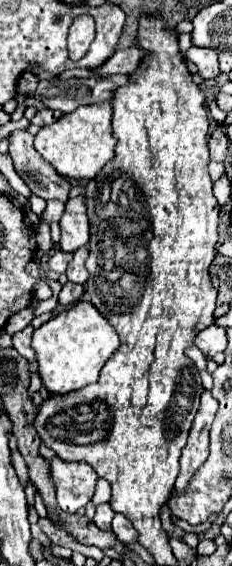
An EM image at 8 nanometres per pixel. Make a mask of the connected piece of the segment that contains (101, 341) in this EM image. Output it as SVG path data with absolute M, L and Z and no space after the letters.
M87 301L49 319L33 333L31 349L37 359L37 373L49 395L67 395L99 379L101 367L117 351L119 337L107 319Z

